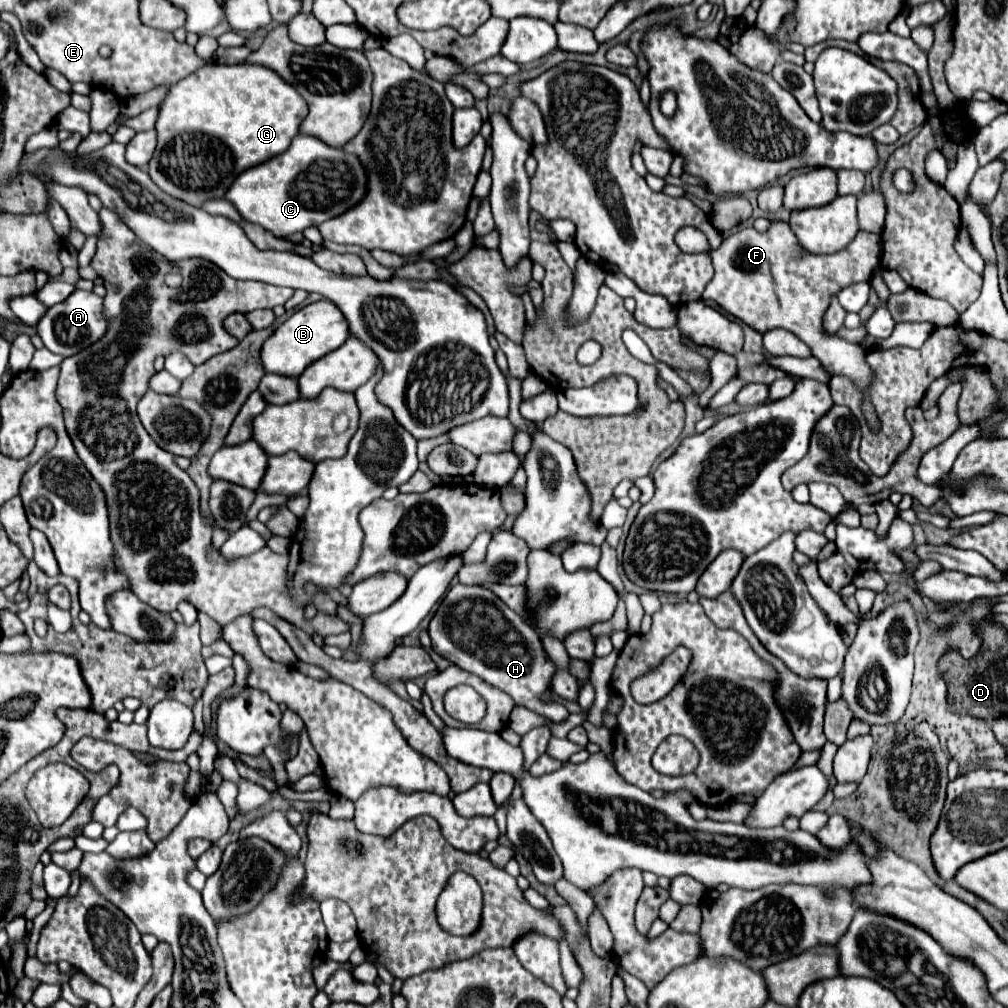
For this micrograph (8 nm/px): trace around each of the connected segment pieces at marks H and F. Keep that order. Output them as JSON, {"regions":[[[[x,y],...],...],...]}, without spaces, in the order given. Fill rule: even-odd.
{"regions":[[[[463,583],[453,585],[429,623],[429,637],[433,641],[433,649],[443,659],[449,659],[457,667],[481,677],[493,687],[499,687],[511,695],[515,705],[545,715],[555,723],[569,715],[563,703],[543,701],[543,695],[553,691],[551,681],[559,671],[557,663],[547,655],[537,633],[489,589]],[[471,613],[473,619],[481,621],[479,625],[471,625]],[[501,635],[511,635],[511,641],[505,641]]],[[[771,223],[767,233],[759,233],[753,227],[745,227],[729,235],[721,247],[711,251],[706,236],[698,229],[685,227],[677,233],[677,245],[687,253],[708,252],[712,258],[714,276],[707,284],[701,299],[717,301],[725,311],[745,321],[749,327],[765,333],[773,327],[785,327],[807,343],[813,355],[821,361],[829,375],[849,377],[859,391],[865,391],[861,409],[865,421],[873,431],[880,430],[880,421],[875,415],[873,403],[869,403],[867,391],[875,381],[875,371],[865,361],[865,351],[861,345],[837,339],[835,335],[825,335],[821,322],[831,297],[853,281],[869,281],[881,263],[881,235],[871,231],[859,231],[857,237],[841,251],[833,255],[807,255],[789,223]]]]}

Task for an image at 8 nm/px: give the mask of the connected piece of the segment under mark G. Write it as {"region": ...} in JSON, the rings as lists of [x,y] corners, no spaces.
{"region":[[[211,63],[175,83],[165,95],[157,117],[157,147],[147,165],[147,173],[153,183],[167,195],[181,199],[193,207],[201,207],[205,201],[223,199],[237,175],[245,169],[265,163],[267,159],[281,155],[291,145],[291,139],[299,131],[299,123],[307,115],[305,99],[277,73],[261,65],[221,65]]]}

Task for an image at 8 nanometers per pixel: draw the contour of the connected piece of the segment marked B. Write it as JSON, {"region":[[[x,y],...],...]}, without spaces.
{"region":[[[321,299],[317,303],[311,303],[297,313],[293,313],[279,329],[263,343],[261,347],[261,363],[265,373],[275,375],[287,375],[297,379],[305,367],[309,367],[313,361],[321,359],[323,355],[331,353],[333,349],[341,347],[349,337],[349,325],[339,311],[339,307],[333,301]]]}

